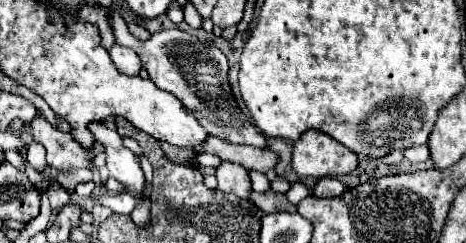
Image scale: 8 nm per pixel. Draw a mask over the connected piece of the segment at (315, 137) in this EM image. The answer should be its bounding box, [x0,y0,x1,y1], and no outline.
[293,129,359,177]

